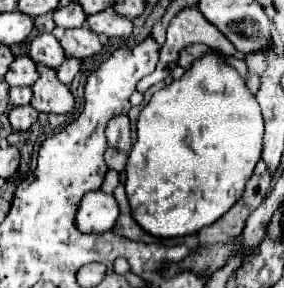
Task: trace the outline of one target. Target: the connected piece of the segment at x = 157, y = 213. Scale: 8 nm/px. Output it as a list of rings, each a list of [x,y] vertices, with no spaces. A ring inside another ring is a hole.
[[[206,52],[202,58],[192,62],[190,70],[186,70],[180,80],[174,80],[172,84],[168,84],[168,86],[160,88],[158,92],[154,92],[150,102],[140,112],[138,136],[136,136],[134,150],[130,152],[130,158],[128,158],[128,164],[126,164],[126,184],[124,184],[132,218],[138,222],[138,226],[144,232],[148,232],[154,238],[178,238],[178,236],[186,236],[188,232],[198,232],[204,226],[210,226],[214,220],[224,216],[230,210],[230,204],[234,204],[234,200],[238,200],[238,196],[242,194],[242,188],[246,186],[246,180],[252,176],[254,166],[260,160],[262,138],[264,138],[262,112],[260,112],[260,106],[258,106],[254,94],[246,88],[244,78],[232,66],[228,66],[226,60],[218,52]]]

